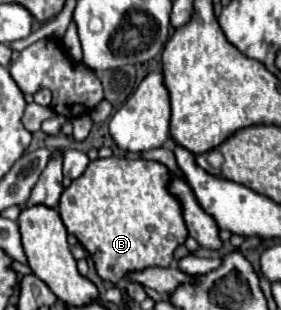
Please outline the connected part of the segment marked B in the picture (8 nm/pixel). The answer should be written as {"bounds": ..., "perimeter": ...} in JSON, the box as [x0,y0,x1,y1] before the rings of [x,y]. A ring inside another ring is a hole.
{"bounds":[59,157,189,284],"perimeter":[[[109,157],[91,161],[87,171],[63,191],[59,215],[67,231],[73,233],[93,257],[99,277],[112,284],[117,284],[133,271],[143,271],[147,267],[169,267],[173,251],[189,237],[185,221],[181,219],[181,203],[169,195],[169,169],[143,157]]]}

